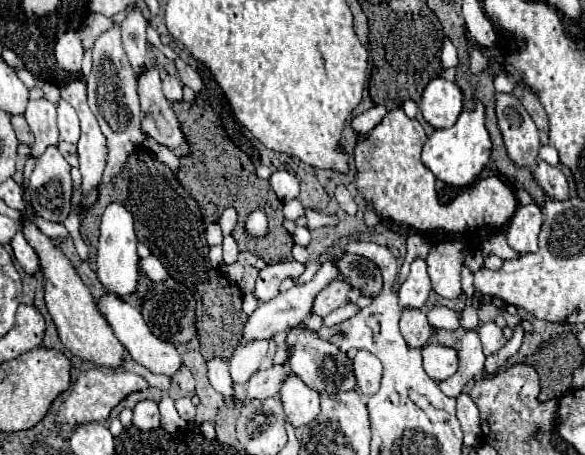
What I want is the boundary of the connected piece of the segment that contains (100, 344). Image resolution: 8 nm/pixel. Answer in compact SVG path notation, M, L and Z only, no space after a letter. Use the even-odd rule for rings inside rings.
M29 217L23 219L21 231L25 231L25 237L29 239L31 247L39 255L43 277L45 277L45 303L47 303L47 311L49 311L55 327L57 327L61 343L75 357L79 357L83 361L91 361L95 365L109 367L109 369L119 369L121 363L125 361L125 357L123 357L125 347L113 335L113 331L105 323L105 319L101 319L101 313L97 311L97 305L93 303L91 291L83 285L83 281L79 279L79 275L73 269L73 265L69 263L69 259L59 251L59 247L47 235L43 235L35 227L33 219L29 219Z

